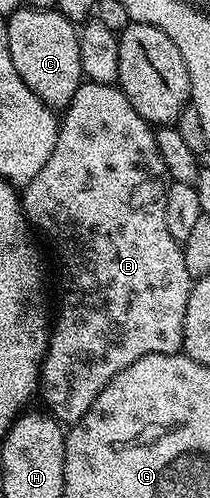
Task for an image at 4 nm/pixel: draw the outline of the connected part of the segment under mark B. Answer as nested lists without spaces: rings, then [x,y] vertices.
[[[83,81],[73,88],[73,100],[64,108],[57,128],[57,140],[51,157],[47,157],[47,165],[35,173],[32,181],[24,184],[23,194],[20,196],[21,210],[25,218],[34,228],[37,227],[49,238],[51,246],[57,250],[57,259],[61,262],[61,308],[51,323],[49,332],[49,347],[45,351],[45,360],[41,363],[41,378],[39,380],[40,398],[45,398],[44,406],[48,414],[65,425],[72,425],[95,405],[95,397],[103,393],[107,381],[115,373],[127,369],[131,361],[139,361],[139,357],[147,357],[151,353],[178,354],[183,348],[183,313],[187,313],[187,297],[193,288],[193,280],[187,273],[187,265],[183,262],[182,244],[171,237],[167,230],[167,176],[163,157],[159,157],[159,145],[154,128],[146,119],[139,117],[135,109],[131,109],[131,101],[121,92],[120,86],[112,83],[90,83]]]

